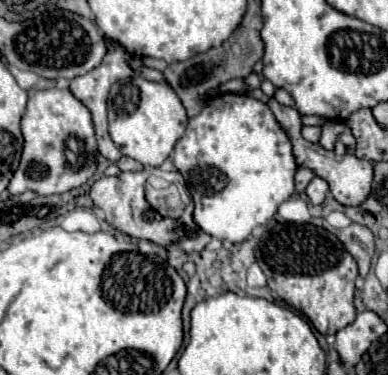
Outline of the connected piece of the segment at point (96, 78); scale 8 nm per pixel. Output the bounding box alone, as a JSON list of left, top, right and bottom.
[71,47,133,161]

